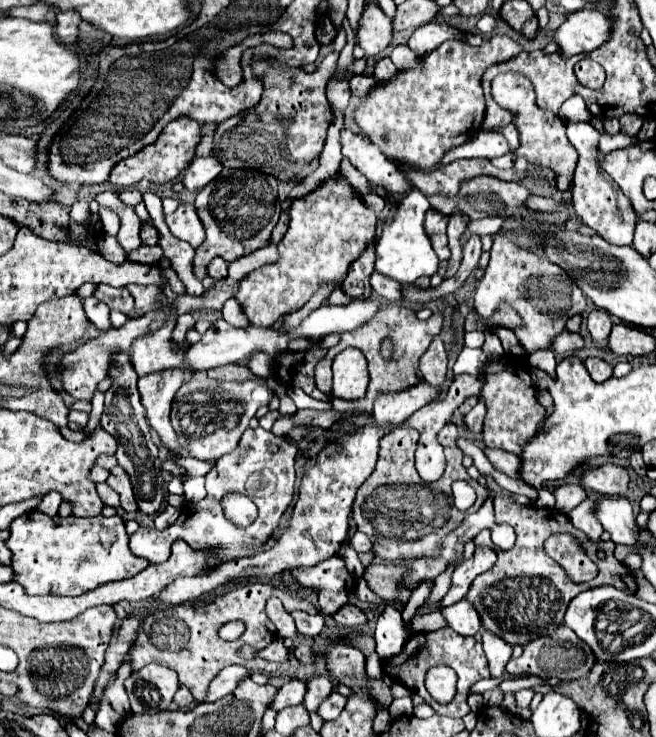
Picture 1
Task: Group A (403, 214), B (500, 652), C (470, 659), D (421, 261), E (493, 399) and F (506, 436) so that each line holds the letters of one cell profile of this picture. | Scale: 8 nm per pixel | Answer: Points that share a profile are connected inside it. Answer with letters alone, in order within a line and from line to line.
A D
B
C
E F

